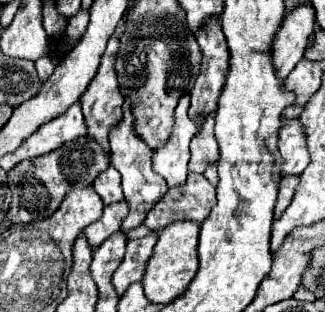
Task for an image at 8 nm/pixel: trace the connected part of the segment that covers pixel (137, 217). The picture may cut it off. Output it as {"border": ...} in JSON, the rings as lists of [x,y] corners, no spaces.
{"border":[[[124,104],[124,120],[112,128],[110,132],[110,166],[114,166],[120,174],[122,174],[122,188],[124,188],[124,196],[128,202],[128,216],[122,222],[122,232],[126,234],[132,228],[138,228],[144,224],[146,214],[152,210],[152,206],[168,192],[168,186],[164,182],[164,178],[160,178],[154,170],[152,170],[152,150],[144,144],[142,138],[138,138],[138,134],[132,130],[134,118],[130,114],[130,106]]]}

